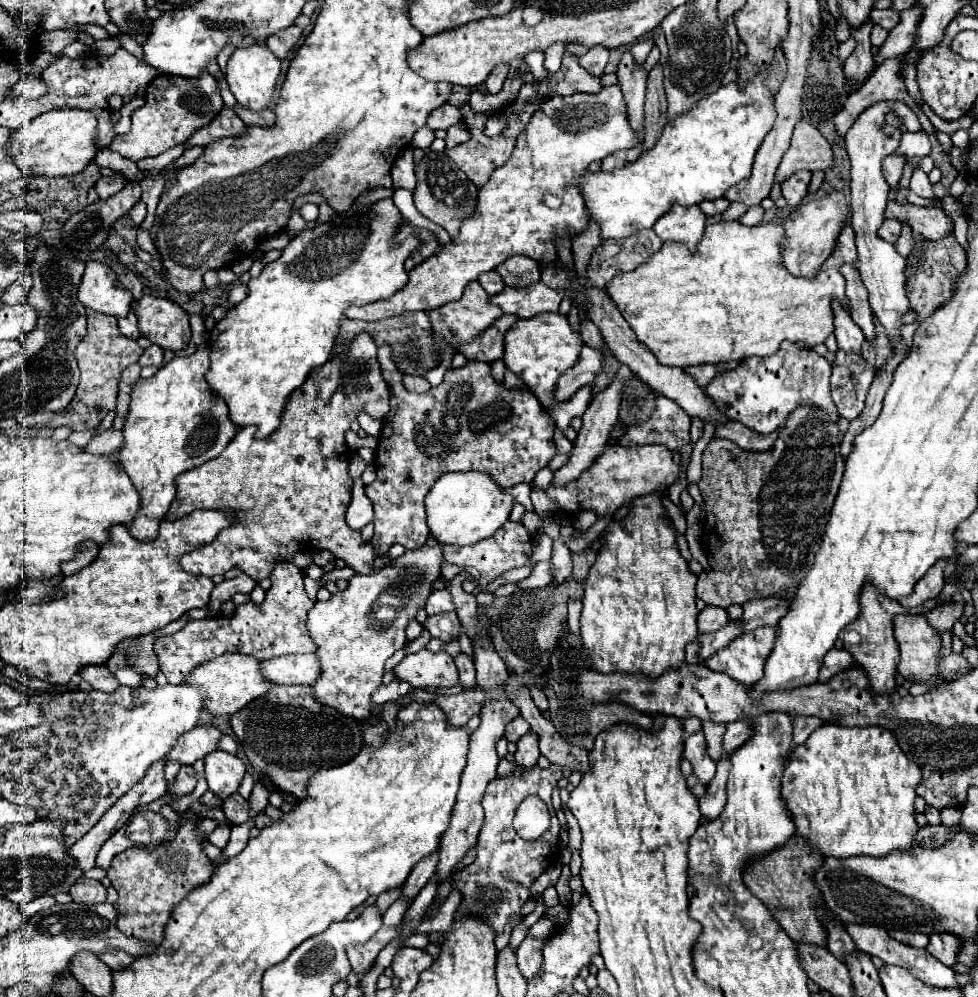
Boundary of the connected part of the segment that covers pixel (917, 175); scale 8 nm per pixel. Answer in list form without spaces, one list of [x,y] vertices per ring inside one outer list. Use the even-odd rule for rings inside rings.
[[[915,171],[913,173],[913,177],[911,177],[911,191],[915,191],[921,197],[927,197],[927,199],[933,199],[935,197],[933,185],[929,183],[927,173],[923,173],[923,171]]]

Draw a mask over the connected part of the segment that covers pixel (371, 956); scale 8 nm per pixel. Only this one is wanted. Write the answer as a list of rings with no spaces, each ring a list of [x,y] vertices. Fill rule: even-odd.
[[[381,927],[377,931],[377,937],[373,937],[369,943],[363,943],[361,947],[349,947],[349,963],[353,967],[353,971],[357,973],[359,981],[367,975],[367,971],[373,967],[377,953],[385,947],[385,943],[389,943],[389,939],[393,939],[393,935],[397,935],[397,927]]]

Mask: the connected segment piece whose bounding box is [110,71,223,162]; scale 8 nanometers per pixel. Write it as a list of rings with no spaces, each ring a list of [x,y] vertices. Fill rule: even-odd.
[[[207,71],[201,79],[159,75],[147,87],[145,105],[131,113],[131,131],[127,135],[117,135],[110,148],[134,162],[155,157],[179,143],[185,143],[197,129],[209,125],[219,115],[221,107],[223,99],[219,95],[219,85]]]

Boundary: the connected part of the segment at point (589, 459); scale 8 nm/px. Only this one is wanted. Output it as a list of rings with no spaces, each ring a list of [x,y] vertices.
[[[621,365],[619,371],[615,373],[613,381],[611,381],[603,391],[599,391],[599,393],[593,397],[593,401],[591,401],[587,413],[583,415],[583,427],[581,427],[581,431],[577,433],[577,439],[575,439],[575,443],[573,443],[573,455],[569,457],[569,461],[567,461],[561,469],[555,471],[555,475],[553,475],[553,485],[563,487],[563,485],[575,481],[577,475],[585,473],[585,471],[591,467],[591,463],[605,451],[607,441],[609,441],[609,433],[611,433],[611,429],[613,429],[613,425],[617,423],[617,417],[619,417],[619,405],[621,405],[621,393],[623,393],[625,381],[627,381],[631,375],[633,375],[633,371],[631,371],[627,365]]]

